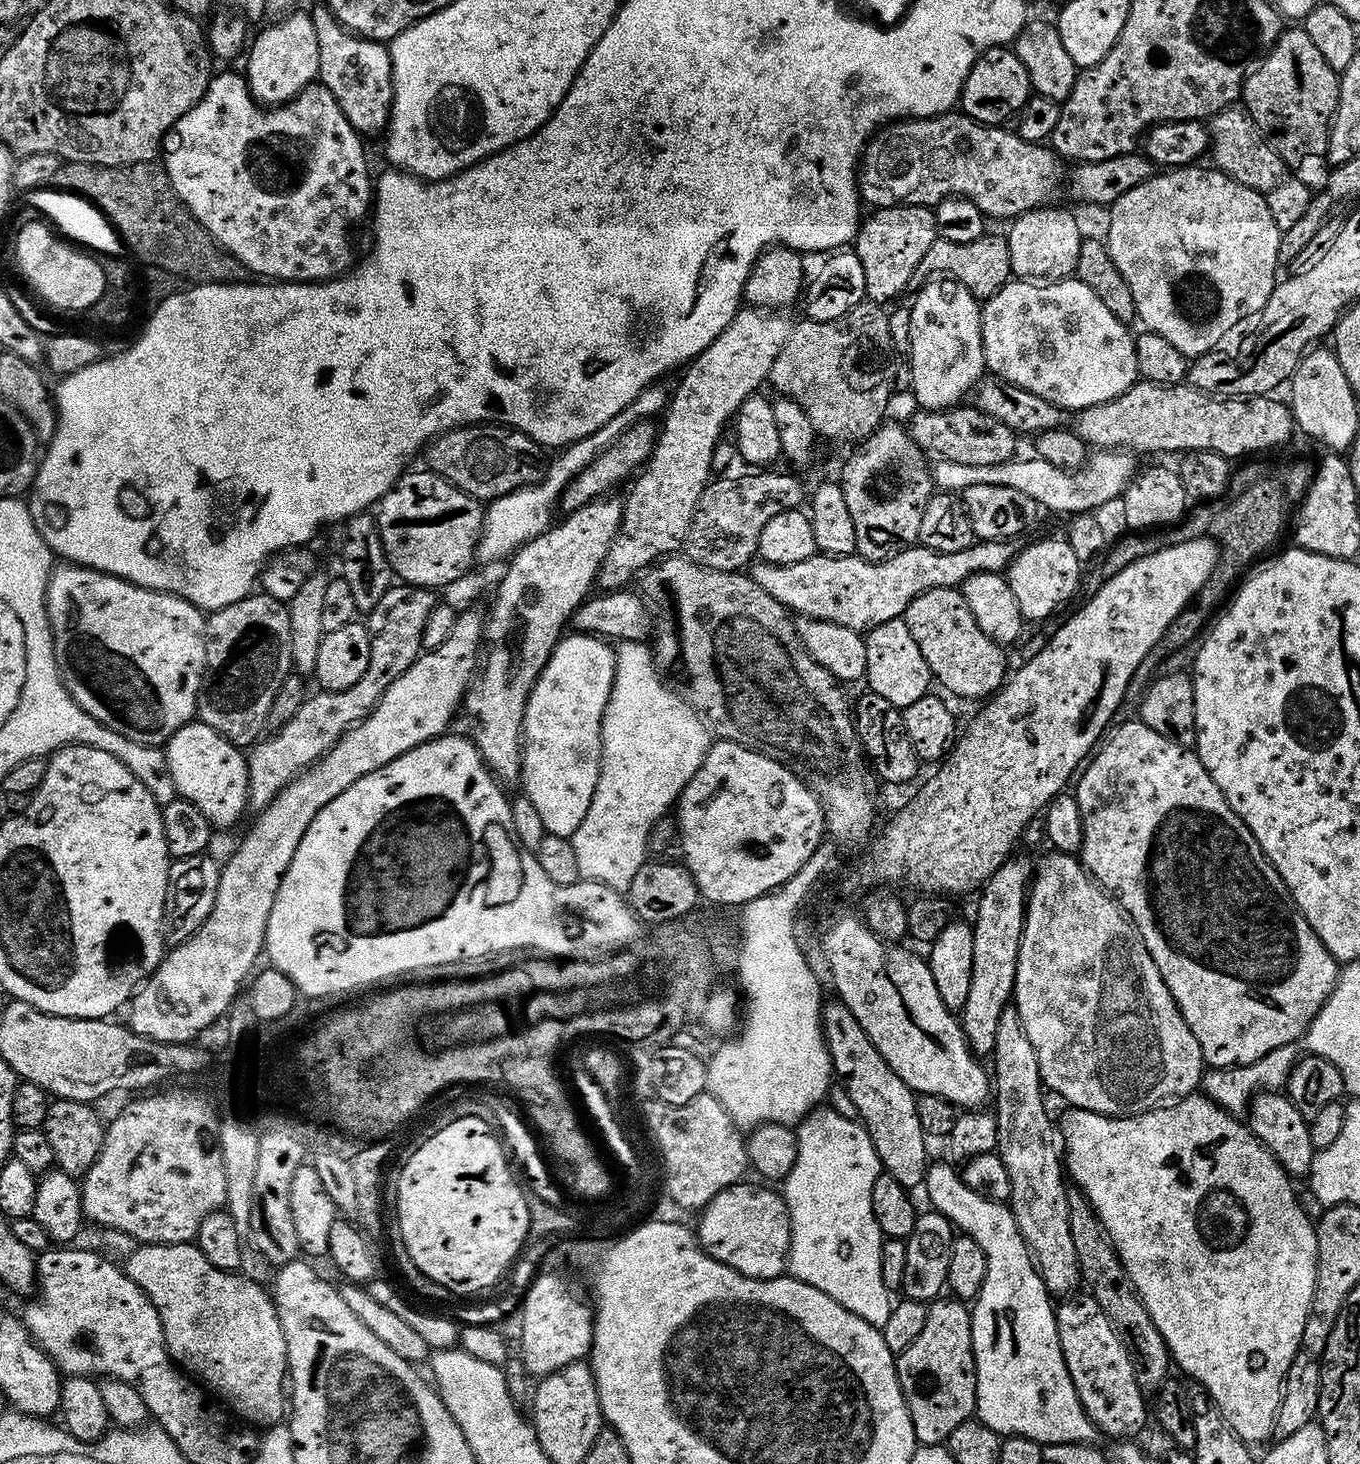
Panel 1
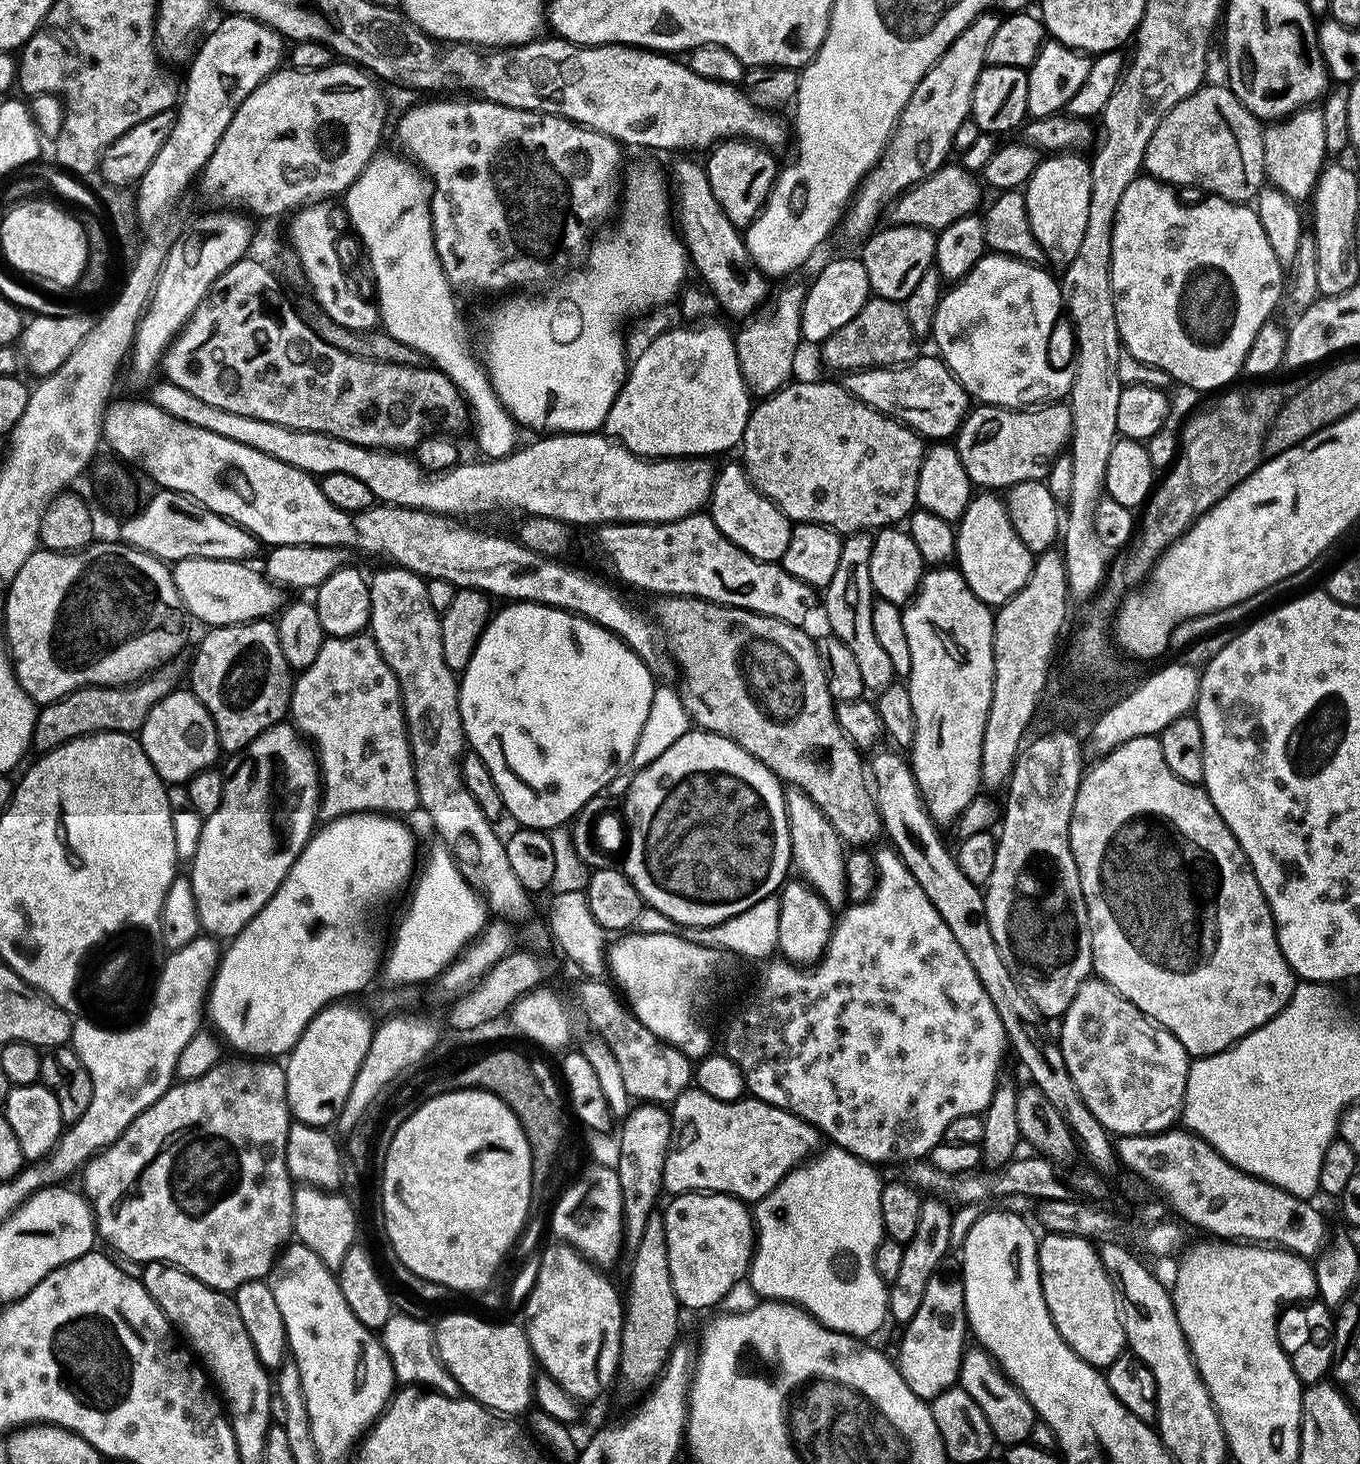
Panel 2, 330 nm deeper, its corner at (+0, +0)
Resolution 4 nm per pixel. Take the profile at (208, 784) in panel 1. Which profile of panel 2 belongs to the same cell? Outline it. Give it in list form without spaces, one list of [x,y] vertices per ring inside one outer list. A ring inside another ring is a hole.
[[[191,690],[174,691],[166,699],[155,701],[149,708],[152,709],[144,720],[144,729],[138,732],[138,739],[165,784],[184,786],[199,772],[217,767],[216,759],[222,756],[222,749],[212,715]]]

